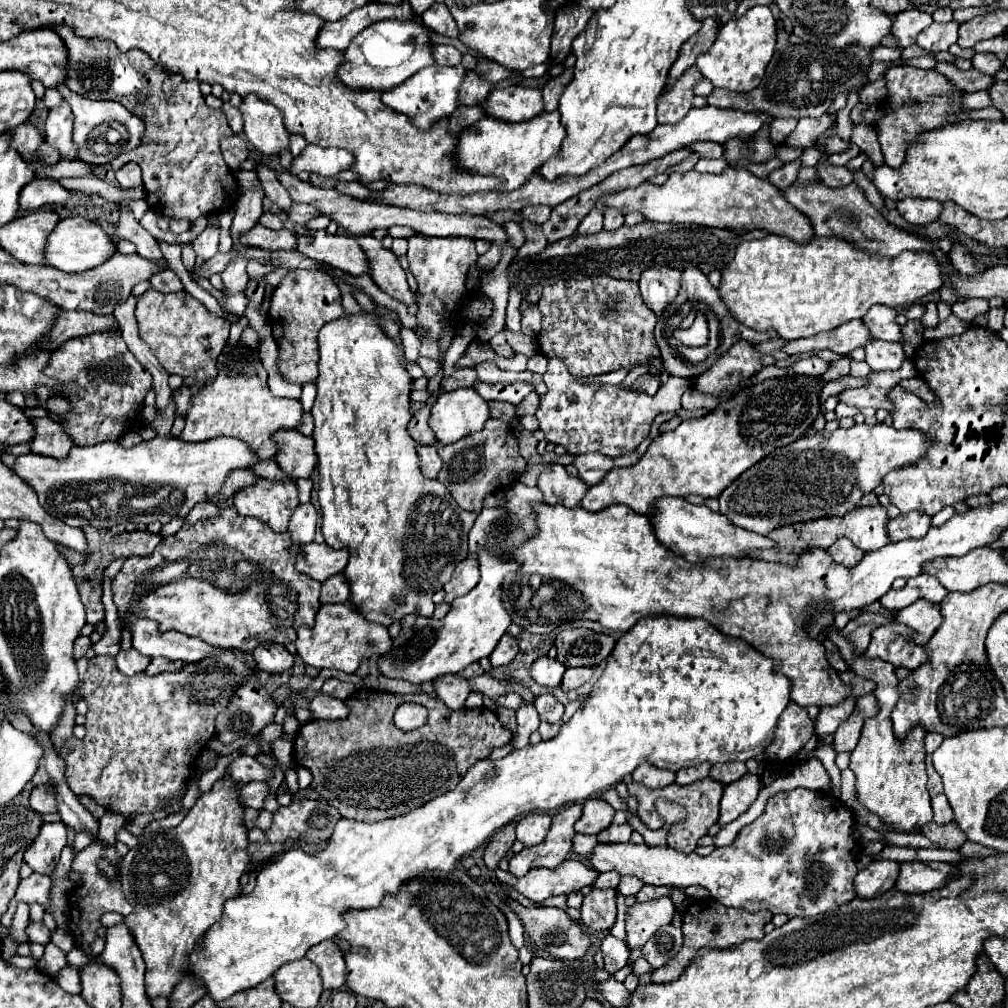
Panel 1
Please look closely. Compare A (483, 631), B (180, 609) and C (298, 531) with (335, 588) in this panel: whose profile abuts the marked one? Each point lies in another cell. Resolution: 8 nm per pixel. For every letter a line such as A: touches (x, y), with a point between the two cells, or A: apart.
A: apart
B: touches (319, 593)
C: apart

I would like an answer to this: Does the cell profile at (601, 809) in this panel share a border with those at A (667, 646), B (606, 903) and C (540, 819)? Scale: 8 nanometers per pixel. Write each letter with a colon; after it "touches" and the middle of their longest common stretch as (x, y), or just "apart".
A: touches (590, 797)
B: apart
C: apart

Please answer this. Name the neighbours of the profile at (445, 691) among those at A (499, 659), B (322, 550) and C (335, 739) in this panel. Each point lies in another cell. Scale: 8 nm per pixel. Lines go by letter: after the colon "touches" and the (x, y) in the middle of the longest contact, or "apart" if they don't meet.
A: apart
B: apart
C: touches (448, 706)

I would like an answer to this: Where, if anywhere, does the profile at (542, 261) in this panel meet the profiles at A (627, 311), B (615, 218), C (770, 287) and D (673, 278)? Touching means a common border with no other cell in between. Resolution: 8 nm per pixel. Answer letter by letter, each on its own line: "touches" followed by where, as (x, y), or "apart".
A: touches (585, 278)
B: touches (612, 230)
C: touches (732, 257)
D: touches (656, 267)

